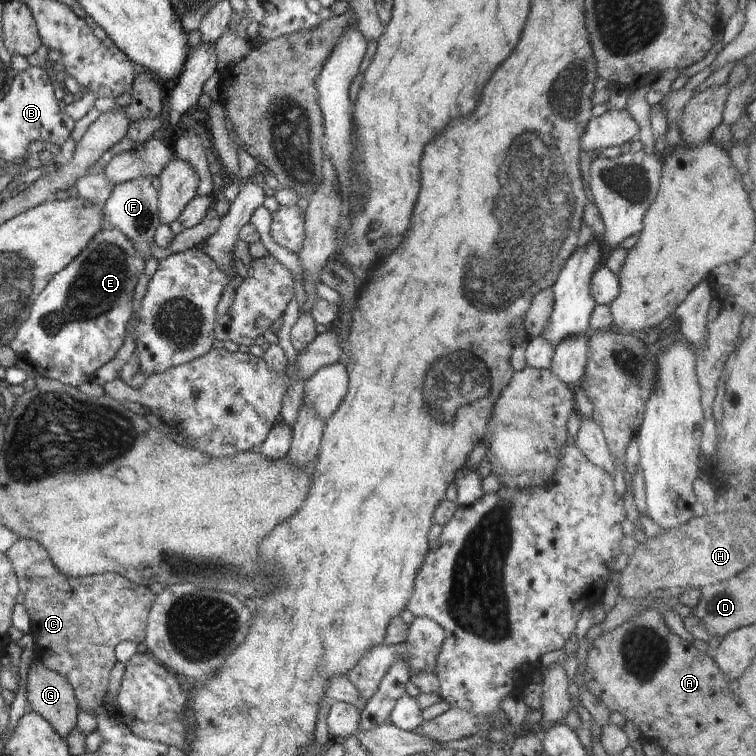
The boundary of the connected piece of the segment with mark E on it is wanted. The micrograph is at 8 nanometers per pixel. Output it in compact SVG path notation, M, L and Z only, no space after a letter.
M116 227L101 229L70 264L57 272L33 302L28 318L17 330L10 348L33 365L35 374L77 387L84 379L94 379L96 370L110 362L124 342L126 324L132 318L132 296L138 277L144 272L144 258L138 255L130 239Z

